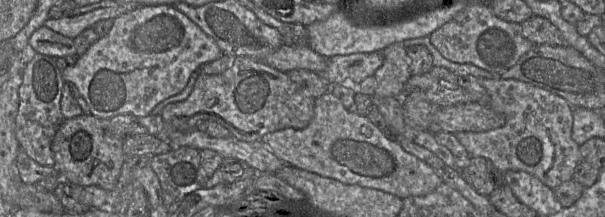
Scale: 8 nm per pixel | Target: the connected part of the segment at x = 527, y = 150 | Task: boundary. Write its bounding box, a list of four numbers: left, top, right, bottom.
[455,79,581,190]

